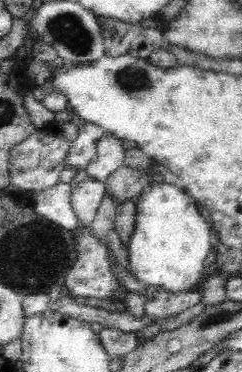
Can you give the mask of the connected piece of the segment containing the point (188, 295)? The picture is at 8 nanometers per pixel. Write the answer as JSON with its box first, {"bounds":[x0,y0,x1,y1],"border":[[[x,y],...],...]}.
{"bounds":[144,288,201,316],"border":[[[161,288],[153,298],[148,299],[144,305],[144,311],[151,316],[163,316],[163,314],[181,314],[191,306],[197,306],[201,300],[201,294],[193,290],[173,292]]]}

